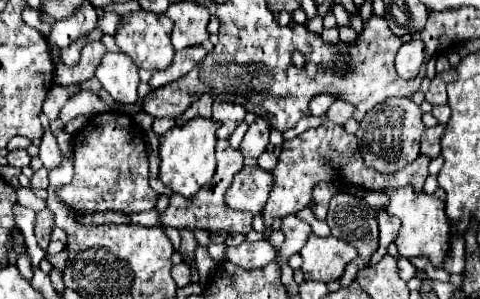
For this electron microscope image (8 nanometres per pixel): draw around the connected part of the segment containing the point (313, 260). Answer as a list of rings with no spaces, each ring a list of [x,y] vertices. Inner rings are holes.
[[[310,235],[300,255],[304,259],[302,271],[306,281],[310,279],[310,281],[330,283],[342,277],[346,263],[356,257],[356,247],[332,235],[330,237]]]

